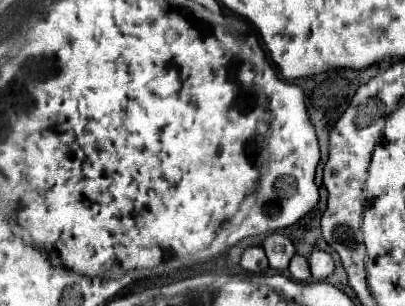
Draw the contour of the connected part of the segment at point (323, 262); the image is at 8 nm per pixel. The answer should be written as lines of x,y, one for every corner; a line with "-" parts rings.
314,250
312,256
308,258
310,262
310,270
312,270
312,278
316,280
324,280
334,272
334,260
328,252
322,250

